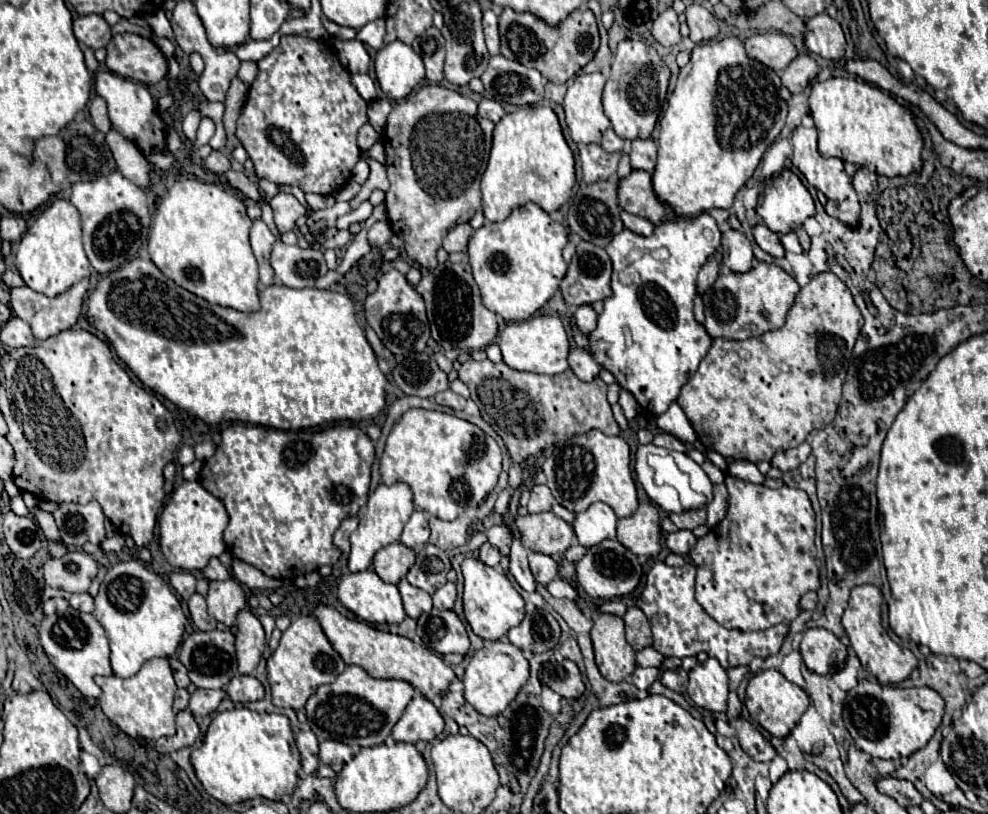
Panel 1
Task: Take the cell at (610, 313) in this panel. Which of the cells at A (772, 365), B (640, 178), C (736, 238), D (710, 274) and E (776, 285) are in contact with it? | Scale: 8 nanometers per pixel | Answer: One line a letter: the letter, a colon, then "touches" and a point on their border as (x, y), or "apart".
A: touches (696, 370)
B: touches (664, 220)
C: touches (720, 239)
D: touches (701, 267)
E: touches (708, 332)

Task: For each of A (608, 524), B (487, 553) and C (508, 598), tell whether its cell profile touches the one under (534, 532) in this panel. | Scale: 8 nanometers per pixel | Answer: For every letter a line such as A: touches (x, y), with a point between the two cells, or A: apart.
A: touches (574, 532)
B: apart
C: apart

